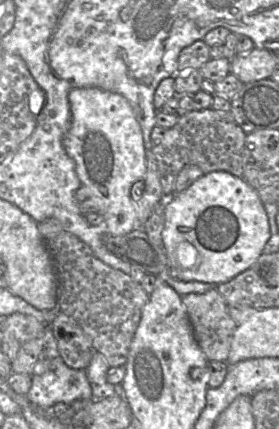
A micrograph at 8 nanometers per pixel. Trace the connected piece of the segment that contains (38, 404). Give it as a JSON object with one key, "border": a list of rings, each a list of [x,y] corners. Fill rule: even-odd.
{"border":[[[60,356],[55,357],[47,372],[32,377],[27,399],[38,410],[59,402],[70,405],[78,400],[90,400],[93,390],[86,370],[72,369]]]}

